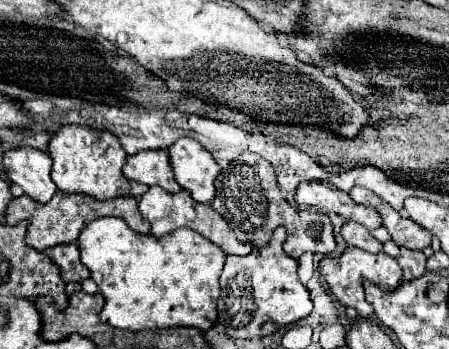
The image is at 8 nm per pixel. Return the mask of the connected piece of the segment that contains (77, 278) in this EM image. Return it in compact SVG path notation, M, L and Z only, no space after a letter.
M64 244L64 246L52 246L46 250L46 256L58 264L60 276L64 282L82 282L90 278L88 268L82 266L78 246L76 244Z

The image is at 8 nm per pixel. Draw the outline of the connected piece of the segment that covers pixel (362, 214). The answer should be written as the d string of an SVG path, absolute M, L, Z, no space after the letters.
M304 182L304 184L298 186L294 200L300 206L316 208L320 212L334 212L334 214L342 216L344 220L360 222L368 230L374 230L374 228L382 226L382 218L376 210L370 210L370 208L364 208L364 206L356 204L346 192L334 190L334 186L330 186L330 184Z

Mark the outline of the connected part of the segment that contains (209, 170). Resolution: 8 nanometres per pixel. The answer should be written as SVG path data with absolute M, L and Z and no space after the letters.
M178 138L168 148L168 154L176 182L188 190L196 202L212 202L216 194L214 180L220 174L214 156L192 138Z

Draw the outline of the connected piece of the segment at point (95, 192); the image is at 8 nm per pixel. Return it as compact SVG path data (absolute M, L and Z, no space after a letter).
M62 126L50 140L50 156L54 160L52 164L52 180L54 184L58 186L60 192L68 192L68 194L88 194L96 200L110 200L110 198L118 198L118 196L132 196L132 198L140 198L148 186L140 184L140 182L134 182L130 178L126 178L122 174L122 166L128 158L128 154L124 152L124 148L120 146L118 138L110 132L104 132L104 130L94 130L94 128L88 128L88 126Z

